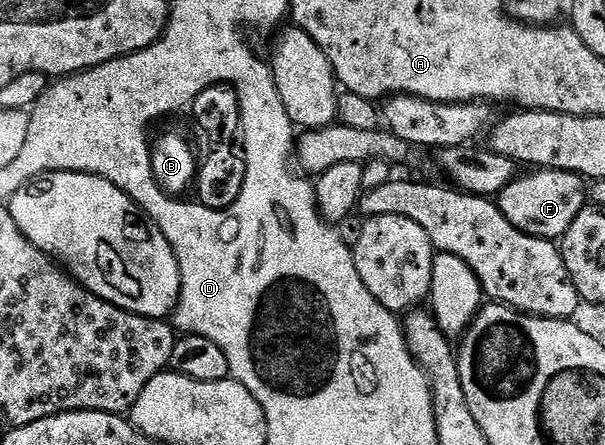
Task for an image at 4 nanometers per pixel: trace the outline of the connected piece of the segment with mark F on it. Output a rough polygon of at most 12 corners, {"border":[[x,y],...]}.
{"border":[[516,176],[497,198],[525,235],[558,242],[589,204],[584,178]]}

